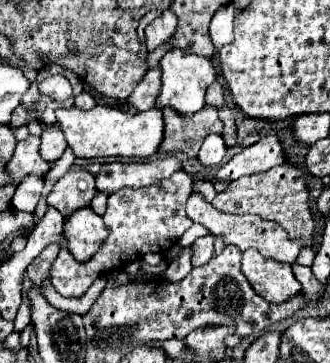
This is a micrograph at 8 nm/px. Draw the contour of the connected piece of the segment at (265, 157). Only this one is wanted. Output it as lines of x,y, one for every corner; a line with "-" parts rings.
268,135
264,139
260,139
258,143
246,147
242,153
234,155
226,165
222,165
216,175
212,177
216,179
240,179
244,175
254,175
254,173
262,173
268,171
276,165
284,163
284,149
278,141
278,137

